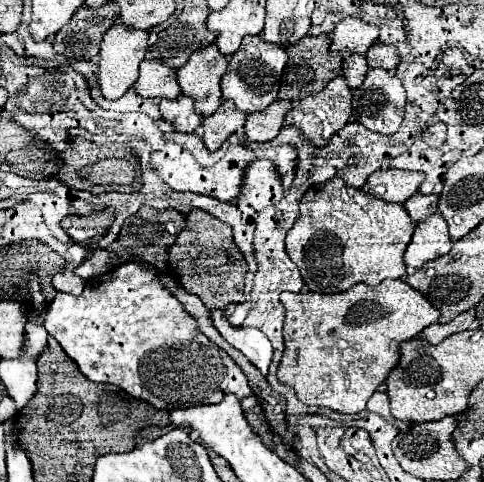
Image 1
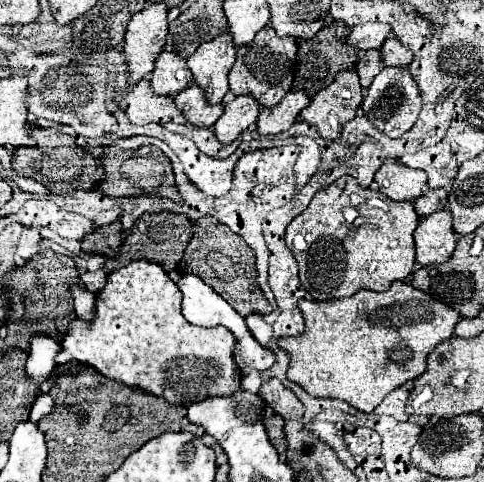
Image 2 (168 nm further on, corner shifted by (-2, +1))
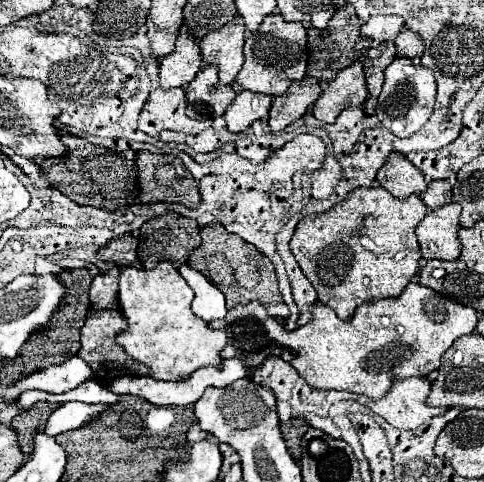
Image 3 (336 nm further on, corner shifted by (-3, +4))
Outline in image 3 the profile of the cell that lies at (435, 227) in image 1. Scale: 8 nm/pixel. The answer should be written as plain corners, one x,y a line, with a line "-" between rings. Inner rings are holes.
452,202
428,212
428,216
416,226
420,250
426,260
456,260
460,256
462,244
458,240
458,222
460,204

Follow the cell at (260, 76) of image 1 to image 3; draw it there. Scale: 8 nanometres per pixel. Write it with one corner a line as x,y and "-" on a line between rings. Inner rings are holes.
278,12
266,16
258,30
250,32
244,44
244,66
236,76
236,82
250,92
268,96
280,96
294,80
302,80
306,74
306,28
282,20

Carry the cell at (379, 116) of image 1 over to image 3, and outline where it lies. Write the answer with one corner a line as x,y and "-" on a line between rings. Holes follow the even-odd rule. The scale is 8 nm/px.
396,58
386,68
386,80
378,96
376,116
398,138
408,138
426,124
428,116
434,110
434,102
436,102
434,72
430,72
430,68
424,68
422,64
414,64
410,58

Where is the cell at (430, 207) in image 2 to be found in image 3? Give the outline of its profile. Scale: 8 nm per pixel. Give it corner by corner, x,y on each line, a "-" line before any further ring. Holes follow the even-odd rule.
432,180
428,184
428,188
422,192
420,196
424,200
424,204
434,210
434,208
440,208
448,202
452,202
452,186
448,180

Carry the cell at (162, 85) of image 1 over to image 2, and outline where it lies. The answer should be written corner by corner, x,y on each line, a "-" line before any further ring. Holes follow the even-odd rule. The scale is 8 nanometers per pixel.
163,51
157,57
155,69
151,73
151,89
157,95
175,97
189,85
191,85
191,71
189,71
185,59
179,55
173,55
169,51

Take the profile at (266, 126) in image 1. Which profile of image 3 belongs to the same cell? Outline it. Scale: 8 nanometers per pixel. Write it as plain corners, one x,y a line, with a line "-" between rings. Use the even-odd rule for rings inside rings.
304,78
294,84
282,94
276,96
270,110
270,128
274,132
282,132
286,126
294,124
304,112
320,98
320,84
314,78

